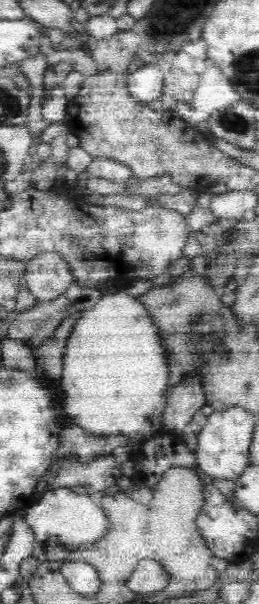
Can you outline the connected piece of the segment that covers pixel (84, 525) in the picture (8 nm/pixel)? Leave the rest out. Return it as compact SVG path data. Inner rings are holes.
M60 484L49 487L36 502L33 502L26 520L33 528L37 542L64 543L64 545L69 545L71 550L79 549L85 543L87 545L93 543L107 529L103 509L95 505L89 495L73 492L70 486Z

